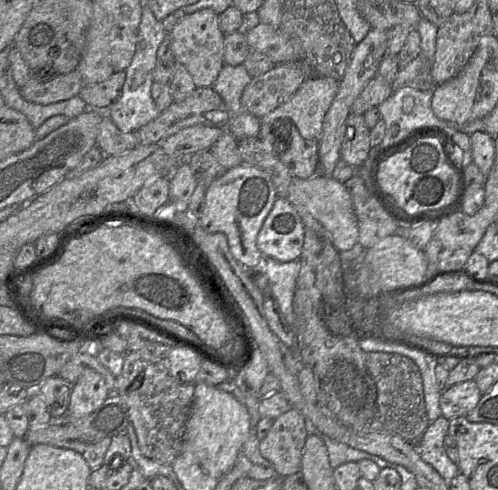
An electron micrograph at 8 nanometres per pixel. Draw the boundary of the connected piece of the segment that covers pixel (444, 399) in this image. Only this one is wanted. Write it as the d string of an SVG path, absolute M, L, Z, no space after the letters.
M474 379L444 389L440 397L441 415L448 420L466 417L475 408L481 396Z

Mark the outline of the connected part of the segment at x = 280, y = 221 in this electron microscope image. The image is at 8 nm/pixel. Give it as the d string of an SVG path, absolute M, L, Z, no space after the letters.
M277 197L257 236L264 257L281 262L299 259L304 243L304 226L296 208Z

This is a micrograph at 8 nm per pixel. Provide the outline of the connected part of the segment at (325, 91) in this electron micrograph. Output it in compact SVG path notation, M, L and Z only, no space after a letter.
M308 76L287 102L259 118L260 124L273 123L278 119L285 119L297 127L304 139L319 141L322 133L323 118L337 94L338 82L339 80L331 77Z

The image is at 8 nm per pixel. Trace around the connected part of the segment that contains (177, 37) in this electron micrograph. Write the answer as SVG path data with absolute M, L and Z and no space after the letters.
M208 8L187 14L168 33L175 61L183 64L190 73L196 87L212 87L224 66L224 33L219 28L218 15Z

